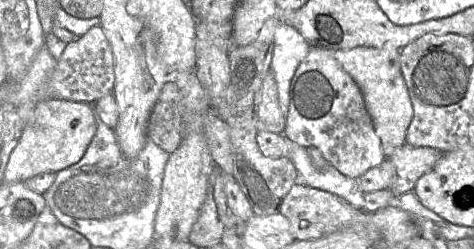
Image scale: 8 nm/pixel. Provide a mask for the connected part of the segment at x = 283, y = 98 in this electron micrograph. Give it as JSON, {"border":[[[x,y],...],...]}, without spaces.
{"border":[[[280,22],[274,38],[274,49],[270,64],[281,109],[287,117],[291,79],[302,60],[310,51],[309,43],[291,25]]]}

